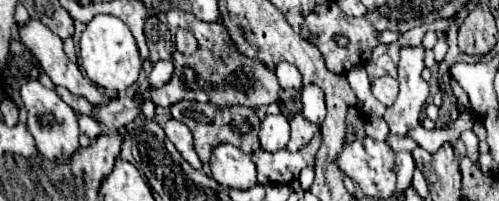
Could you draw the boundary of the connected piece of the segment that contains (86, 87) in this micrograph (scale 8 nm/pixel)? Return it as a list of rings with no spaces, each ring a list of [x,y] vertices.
[[[31,19],[29,25],[19,27],[19,33],[21,33],[21,41],[23,41],[23,45],[25,45],[25,47],[39,59],[43,71],[51,77],[51,81],[53,81],[55,85],[61,85],[61,87],[69,89],[73,95],[85,97],[91,105],[105,105],[107,97],[103,97],[103,95],[97,91],[97,87],[95,87],[87,77],[83,77],[83,73],[79,71],[79,67],[77,67],[73,61],[69,61],[69,57],[67,57],[65,51],[63,51],[63,43],[61,43],[61,39],[59,39],[53,31],[49,31],[41,21]]]

